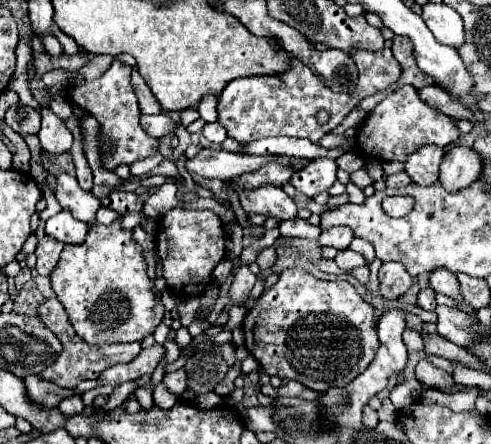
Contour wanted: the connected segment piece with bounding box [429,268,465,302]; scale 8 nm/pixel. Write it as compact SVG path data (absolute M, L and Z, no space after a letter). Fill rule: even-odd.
M435 268L429 274L429 280L431 280L431 288L435 288L435 292L451 296L457 302L465 302L463 296L461 296L461 290L459 290L459 280L457 280L457 276L451 270L447 270L447 268Z

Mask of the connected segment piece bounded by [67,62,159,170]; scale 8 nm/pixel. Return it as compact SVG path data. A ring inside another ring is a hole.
M113 62L113 66L96 80L79 82L67 86L67 100L75 106L81 106L89 112L101 126L101 136L105 136L111 144L103 152L101 166L105 170L115 170L117 166L133 164L145 160L159 150L159 140L149 136L139 124L139 106L137 96L131 86L131 66L125 62Z

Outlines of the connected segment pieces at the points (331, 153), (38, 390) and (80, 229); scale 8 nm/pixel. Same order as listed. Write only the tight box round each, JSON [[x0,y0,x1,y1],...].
[[243,138,343,160],[25,376,73,408],[45,210,89,244]]

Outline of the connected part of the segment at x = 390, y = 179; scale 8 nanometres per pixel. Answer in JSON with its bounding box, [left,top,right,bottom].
[385,172,413,188]

